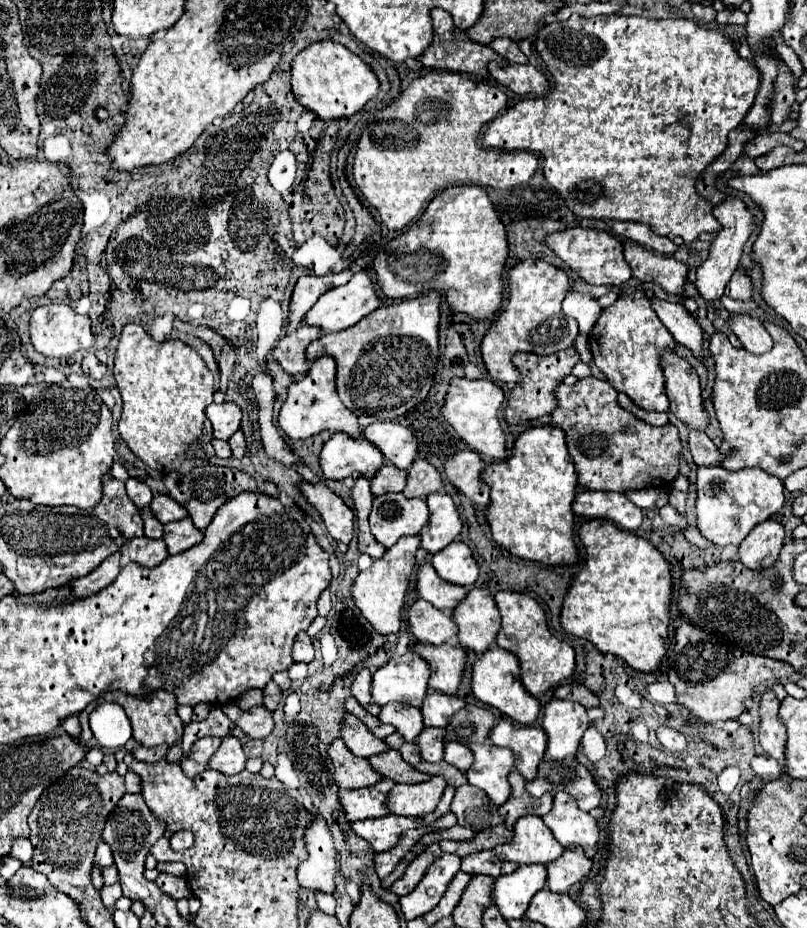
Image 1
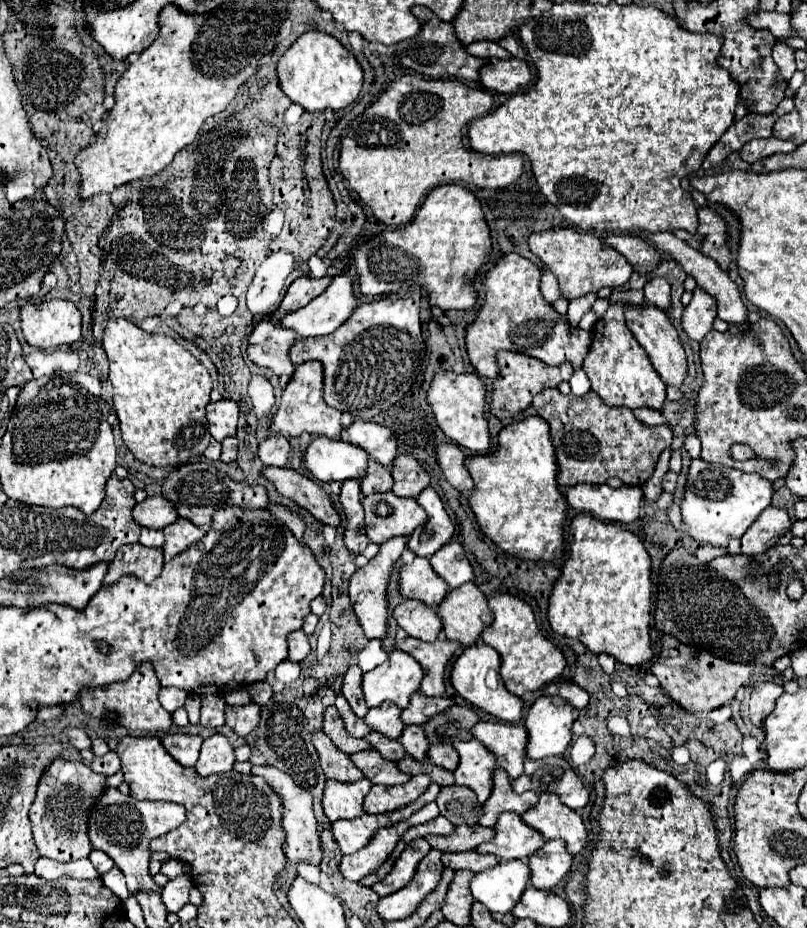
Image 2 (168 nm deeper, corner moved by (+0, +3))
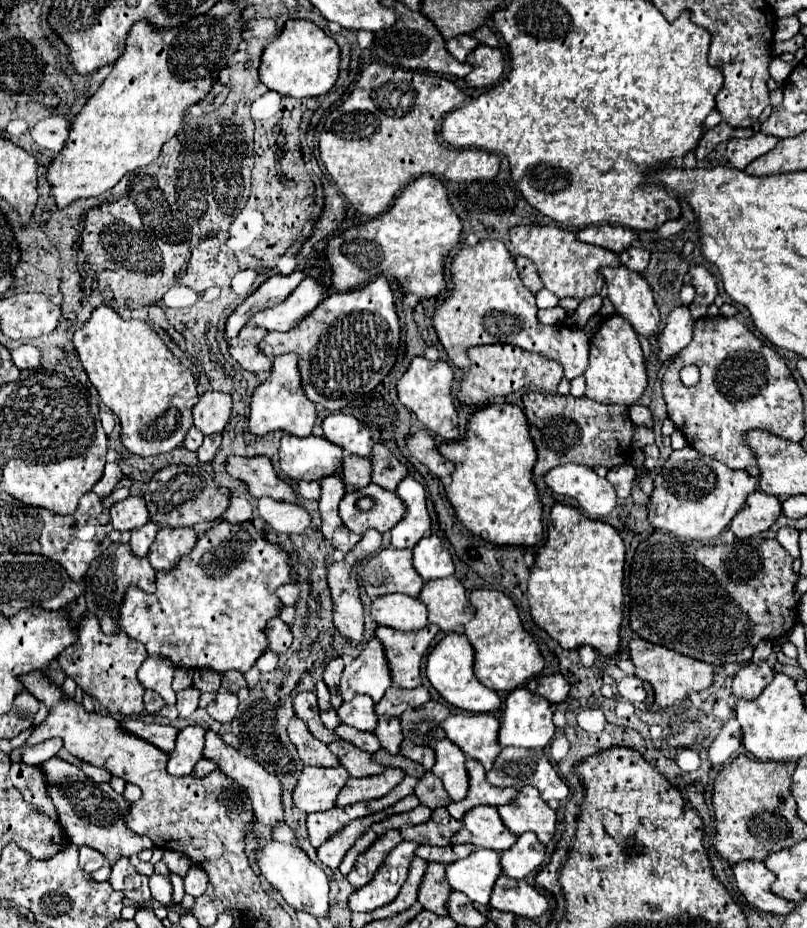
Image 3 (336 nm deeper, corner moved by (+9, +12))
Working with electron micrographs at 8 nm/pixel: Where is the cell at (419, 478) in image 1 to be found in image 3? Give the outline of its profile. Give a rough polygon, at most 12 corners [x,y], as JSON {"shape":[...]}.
{"shape":[[374,444],[372,482],[396,490],[408,476],[386,444]]}

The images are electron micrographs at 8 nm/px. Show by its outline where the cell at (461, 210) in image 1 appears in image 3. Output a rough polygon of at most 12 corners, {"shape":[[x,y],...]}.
{"shape":[[422,176],[386,214],[330,240],[332,286],[378,276],[448,290],[462,220]]}

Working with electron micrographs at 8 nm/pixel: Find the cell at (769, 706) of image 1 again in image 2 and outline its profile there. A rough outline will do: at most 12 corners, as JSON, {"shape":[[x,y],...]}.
{"shape":[[763,681],[753,687],[749,717],[755,727],[773,711],[783,685]]}

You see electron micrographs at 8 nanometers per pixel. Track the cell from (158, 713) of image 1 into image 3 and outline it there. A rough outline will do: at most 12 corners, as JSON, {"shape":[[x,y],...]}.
{"shape":[[84,614],[58,664],[110,714],[144,712],[148,652]]}

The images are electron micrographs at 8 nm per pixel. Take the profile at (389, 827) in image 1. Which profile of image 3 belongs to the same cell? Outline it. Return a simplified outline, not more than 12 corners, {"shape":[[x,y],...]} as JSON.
{"shape":[[364,802],[308,814],[314,848],[372,812]]}

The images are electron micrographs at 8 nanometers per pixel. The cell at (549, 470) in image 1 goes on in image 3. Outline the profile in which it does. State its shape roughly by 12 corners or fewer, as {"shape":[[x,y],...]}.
{"shape":[[492,404],[460,442],[446,496],[498,546],[544,542],[536,446],[516,404]]}

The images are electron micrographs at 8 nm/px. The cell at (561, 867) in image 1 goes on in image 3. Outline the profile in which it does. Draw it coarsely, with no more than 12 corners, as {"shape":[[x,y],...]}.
{"shape":[[532,832],[502,852],[502,872],[524,880],[546,858]]}

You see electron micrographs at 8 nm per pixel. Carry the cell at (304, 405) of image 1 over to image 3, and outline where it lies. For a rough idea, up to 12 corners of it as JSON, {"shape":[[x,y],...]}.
{"shape":[[296,354],[274,358],[252,394],[250,434],[312,434],[316,404]]}

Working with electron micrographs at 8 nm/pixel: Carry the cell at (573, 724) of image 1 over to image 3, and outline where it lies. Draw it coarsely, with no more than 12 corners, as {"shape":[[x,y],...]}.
{"shape":[[518,688],[508,694],[500,746],[544,748],[552,704]]}

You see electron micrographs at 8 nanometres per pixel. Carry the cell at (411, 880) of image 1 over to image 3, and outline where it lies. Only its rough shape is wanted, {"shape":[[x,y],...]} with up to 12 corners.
{"shape":[[388,830],[358,856],[348,882],[366,886],[404,838]]}

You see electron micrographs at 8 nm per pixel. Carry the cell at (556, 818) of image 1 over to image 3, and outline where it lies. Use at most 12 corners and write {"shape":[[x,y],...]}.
{"shape":[[534,786],[498,806],[506,828],[516,836],[554,838],[558,816]]}

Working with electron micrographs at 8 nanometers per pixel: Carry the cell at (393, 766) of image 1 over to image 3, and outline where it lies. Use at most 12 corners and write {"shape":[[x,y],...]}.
{"shape":[[338,740],[328,748],[354,776],[366,778],[382,774],[366,750],[352,742]]}

